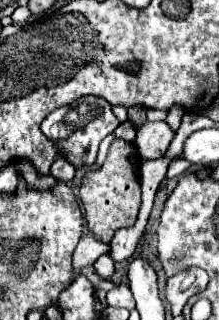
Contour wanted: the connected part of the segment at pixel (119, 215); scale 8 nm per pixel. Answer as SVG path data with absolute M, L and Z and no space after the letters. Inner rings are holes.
M113 139L103 167L97 171L89 171L83 177L81 201L83 201L83 209L85 209L87 227L103 243L109 243L117 229L131 227L137 221L139 207L141 207L139 169L141 169L141 157L139 157L135 145L127 143L123 139Z

